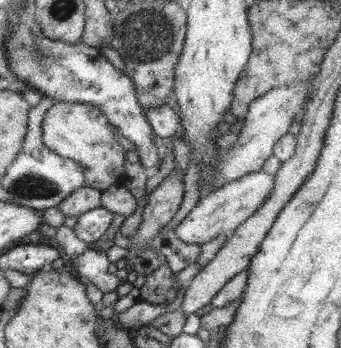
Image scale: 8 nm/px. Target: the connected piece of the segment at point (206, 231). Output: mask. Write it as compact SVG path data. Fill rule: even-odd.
M263 170L228 182L222 188L209 192L200 199L196 207L176 228L177 237L186 244L199 245L210 242L222 234L230 238L240 225L250 219L250 216L253 216L266 203L272 189L274 189L274 176Z

